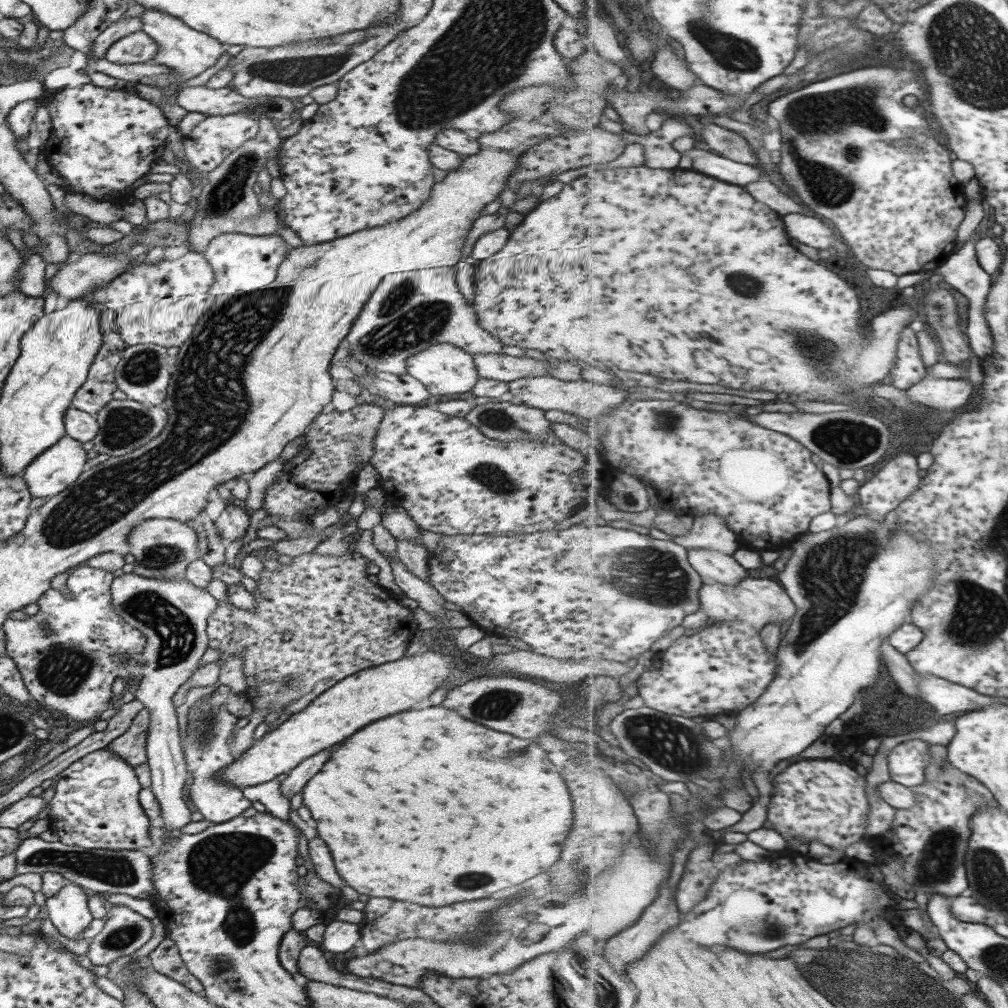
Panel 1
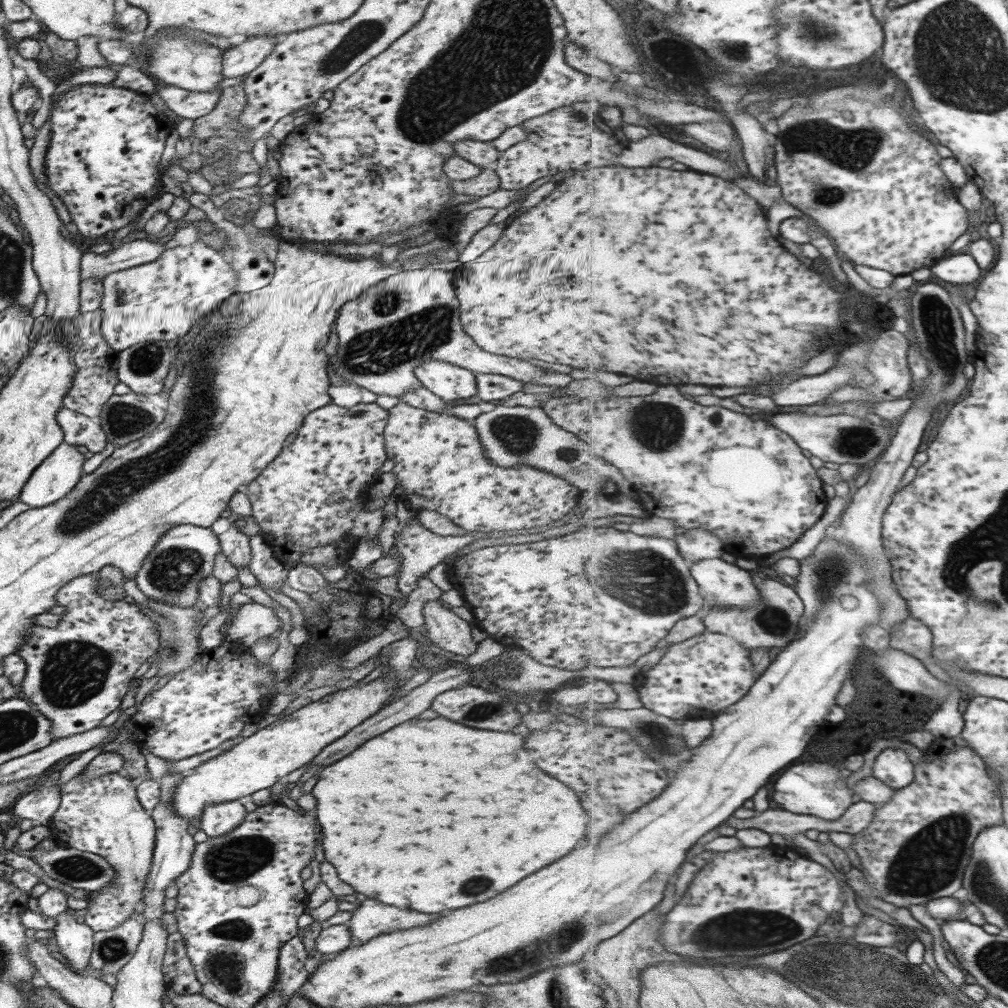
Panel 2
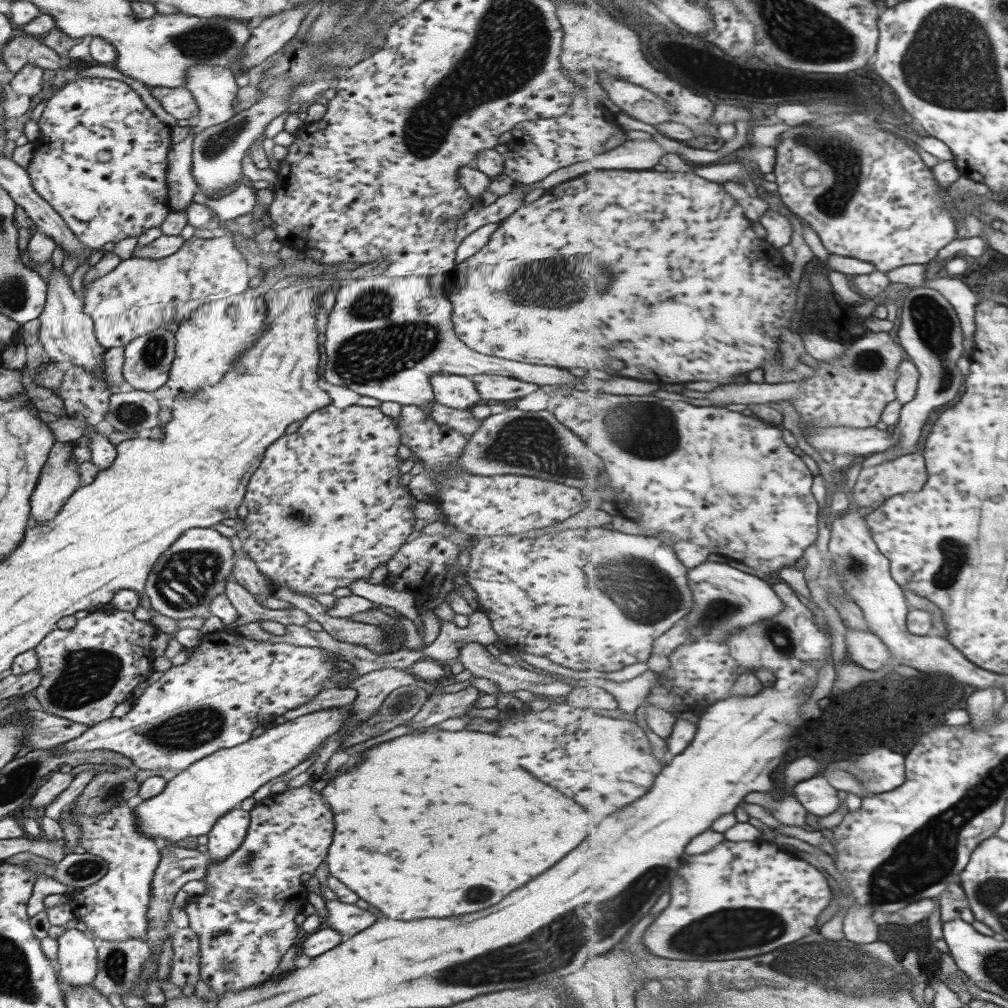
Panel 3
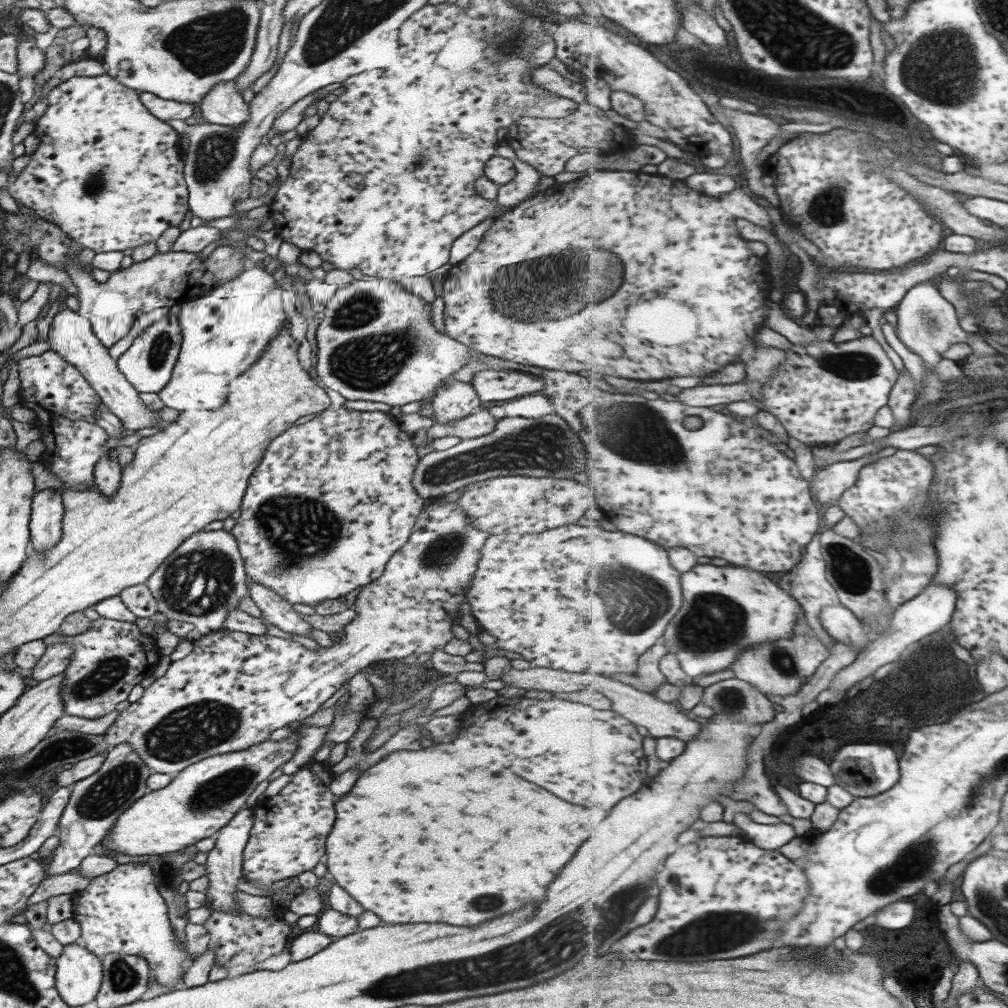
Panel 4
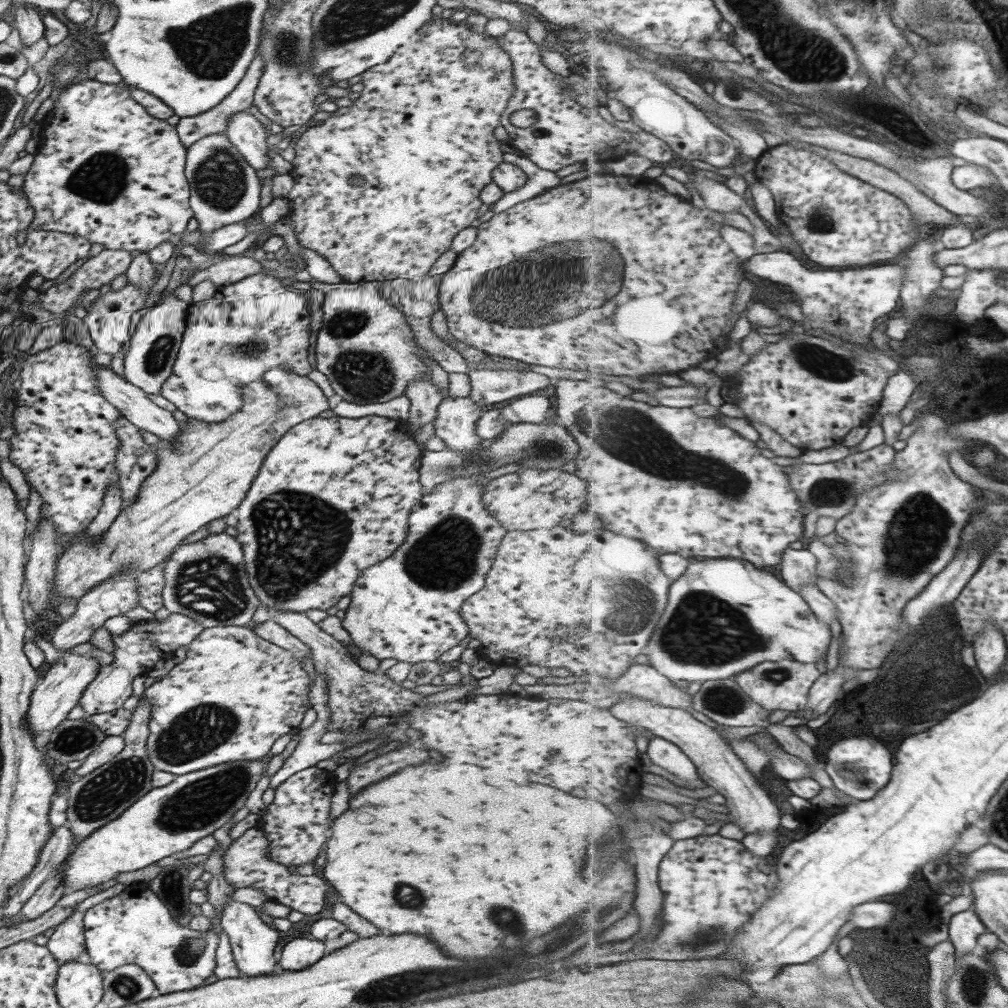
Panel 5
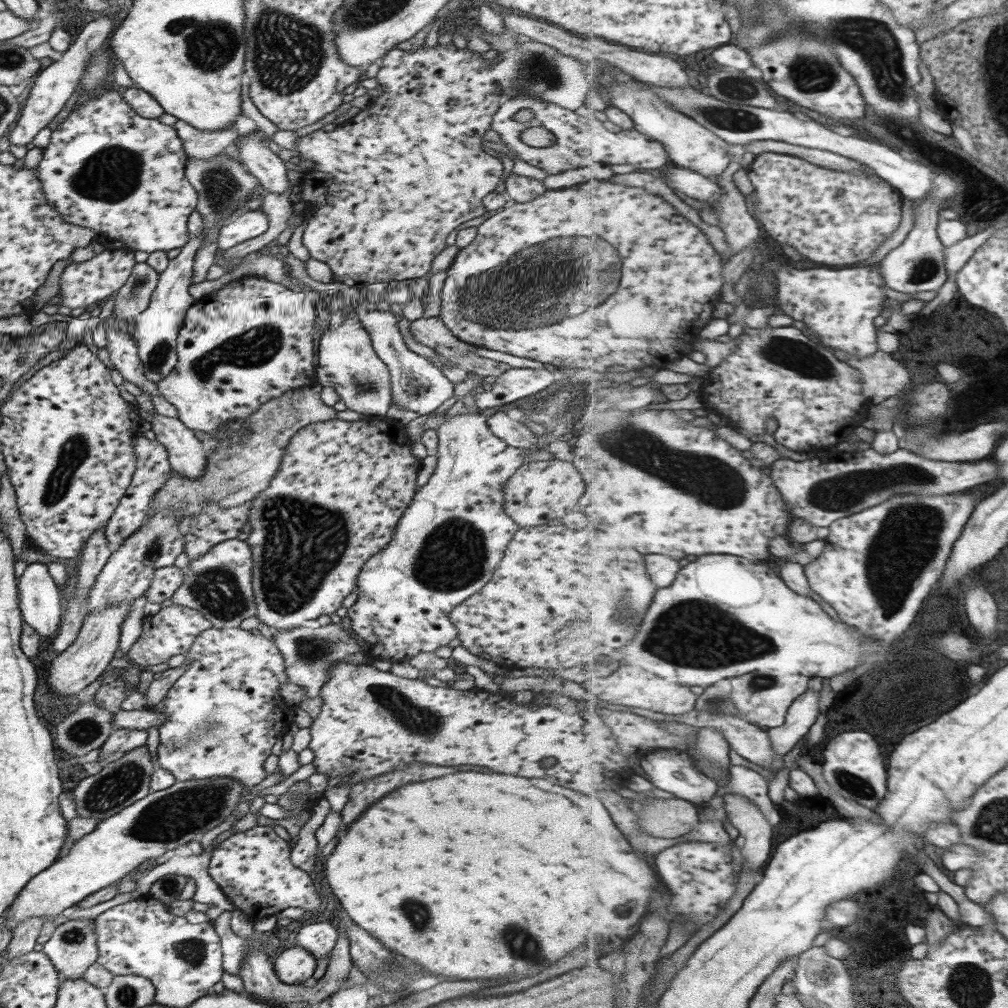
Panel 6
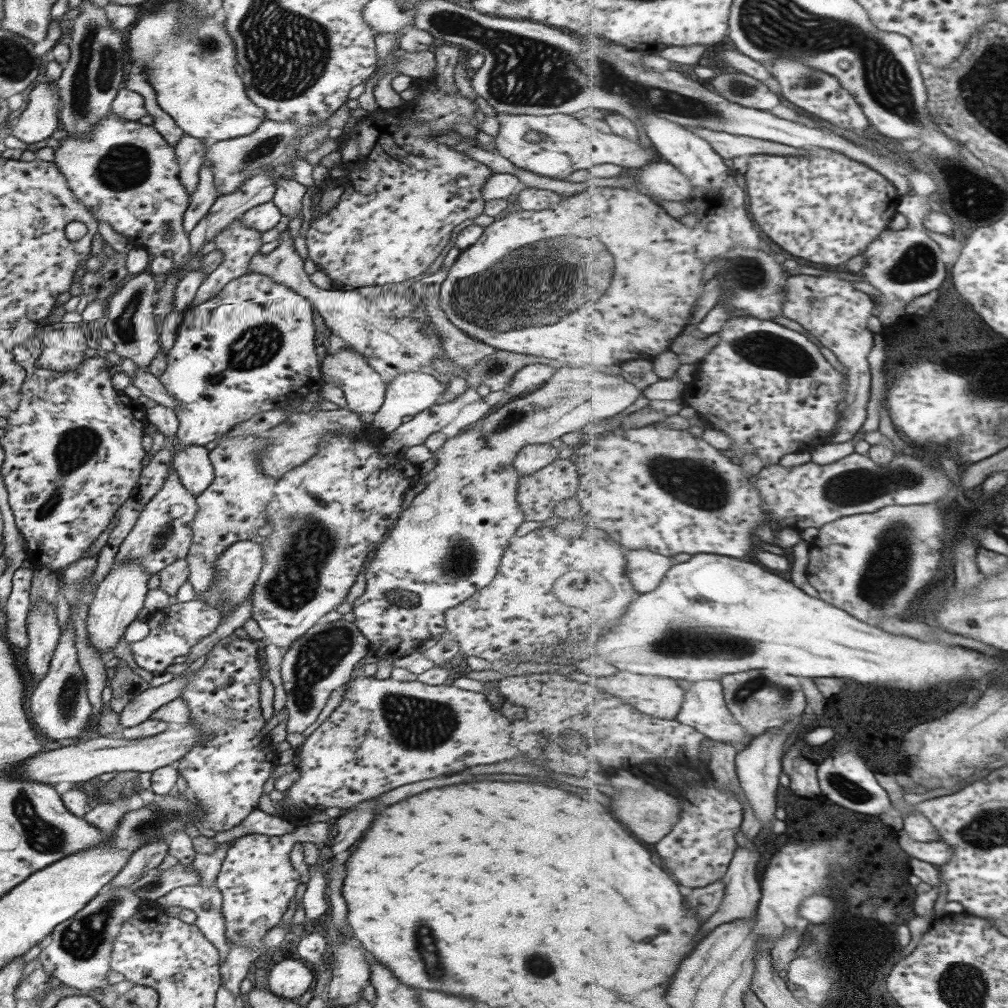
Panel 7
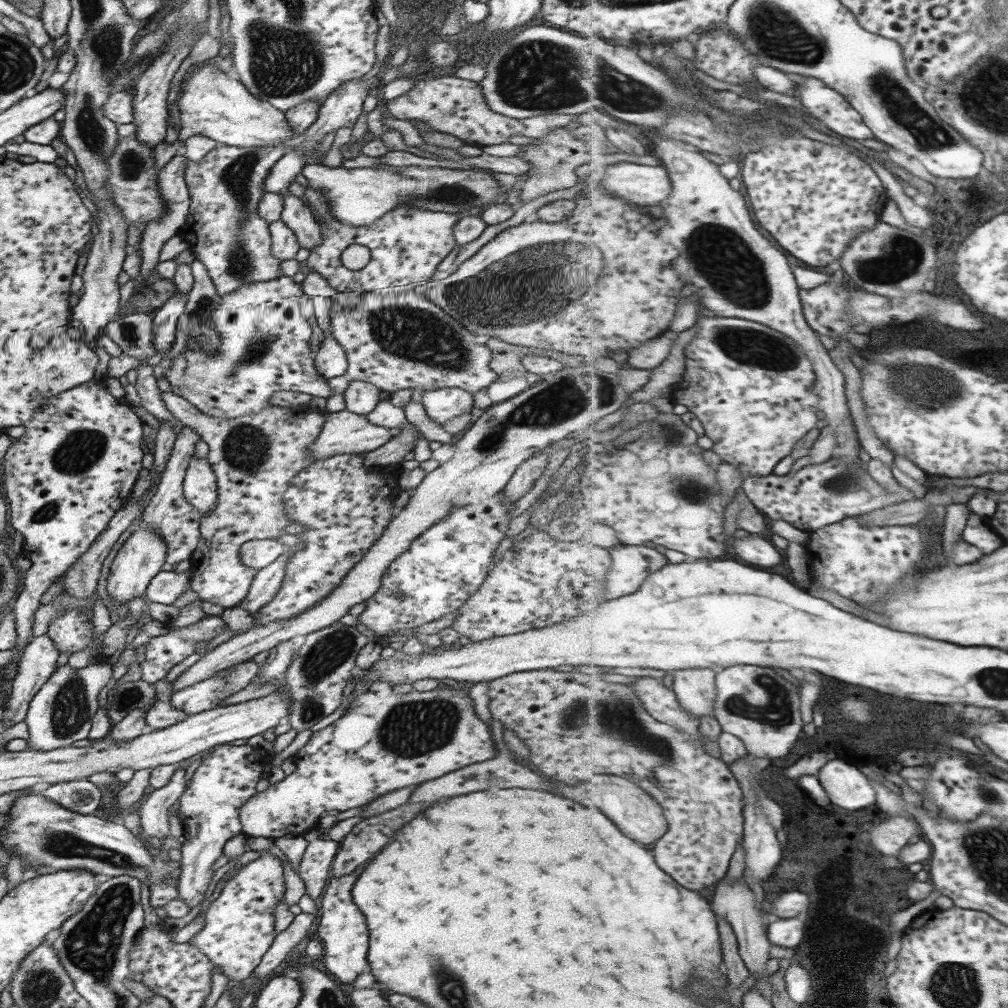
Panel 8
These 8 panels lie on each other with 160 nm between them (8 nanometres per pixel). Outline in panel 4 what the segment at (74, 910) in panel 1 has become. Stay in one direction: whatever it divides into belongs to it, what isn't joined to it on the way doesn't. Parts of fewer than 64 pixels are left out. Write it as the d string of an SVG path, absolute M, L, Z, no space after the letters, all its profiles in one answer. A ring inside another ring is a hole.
M73 942L62 947L61 956L56 959L54 975L55 990L67 1007L82 1006L95 999L101 986L102 969L100 960L82 944Z

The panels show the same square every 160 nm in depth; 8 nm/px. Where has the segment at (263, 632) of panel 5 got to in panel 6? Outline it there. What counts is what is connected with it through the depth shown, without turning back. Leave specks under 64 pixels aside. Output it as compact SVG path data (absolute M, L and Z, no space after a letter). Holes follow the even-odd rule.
M343 618L340 624L327 624L314 630L311 628L289 628L285 631L277 631L272 635L272 641L282 654L285 663L285 674L288 682L305 688L305 698L318 696L321 686L327 680L328 668L337 661L341 661L349 654L361 652L355 639L351 637L351 624L347 618Z

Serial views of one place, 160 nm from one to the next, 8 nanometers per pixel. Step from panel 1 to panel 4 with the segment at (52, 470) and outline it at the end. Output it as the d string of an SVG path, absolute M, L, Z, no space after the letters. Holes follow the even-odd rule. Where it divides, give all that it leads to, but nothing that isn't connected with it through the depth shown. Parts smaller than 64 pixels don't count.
M43 488L31 500L29 540L37 554L51 550L61 538L61 520L64 514L62 494L53 488Z

